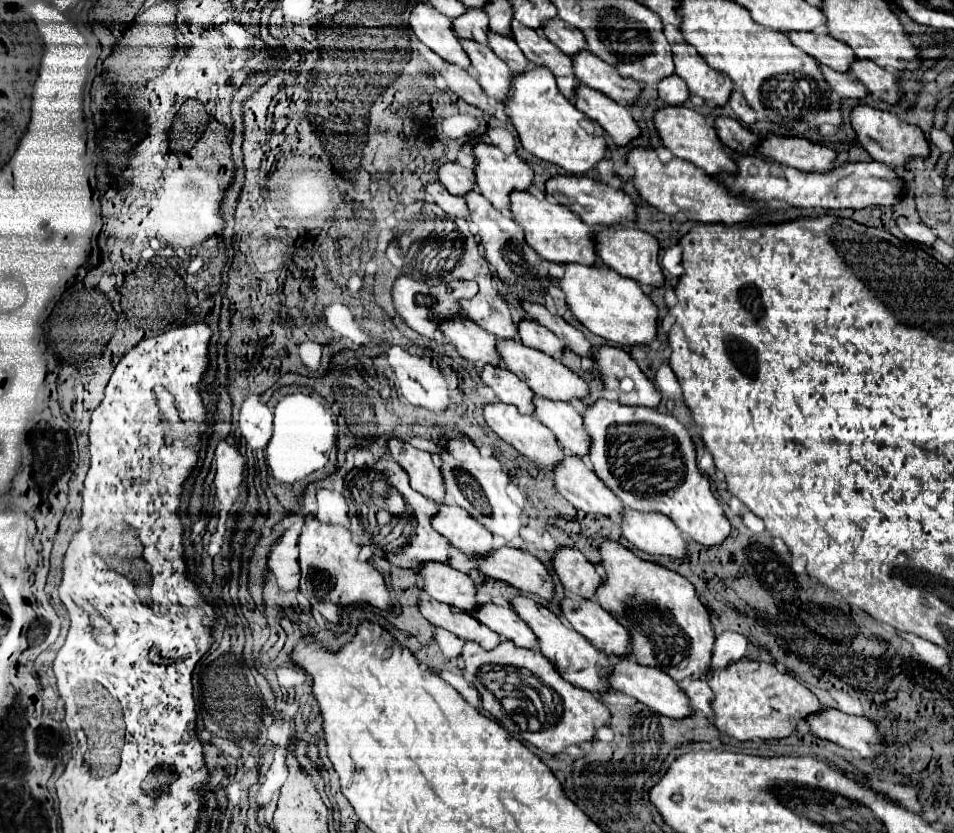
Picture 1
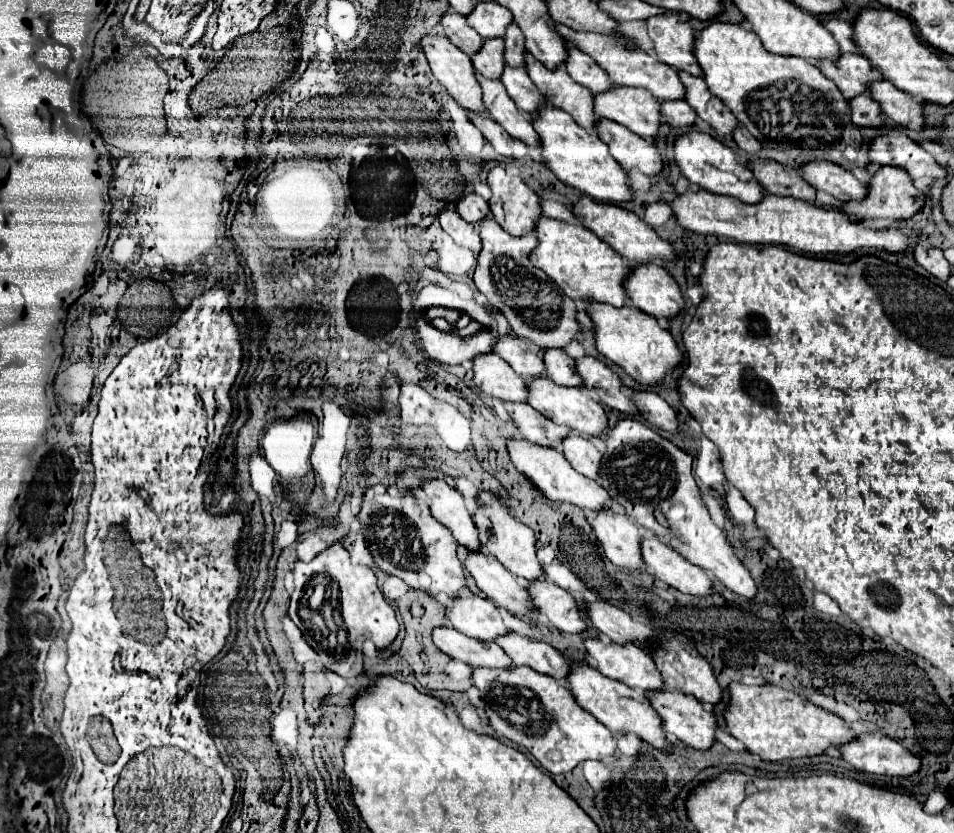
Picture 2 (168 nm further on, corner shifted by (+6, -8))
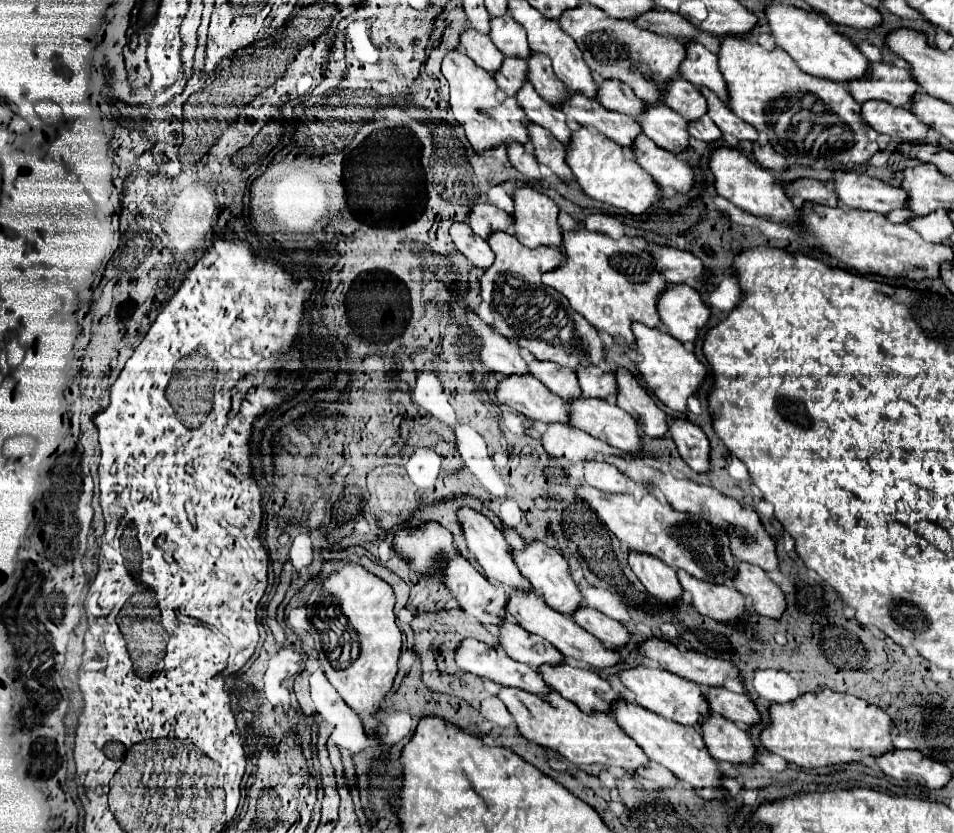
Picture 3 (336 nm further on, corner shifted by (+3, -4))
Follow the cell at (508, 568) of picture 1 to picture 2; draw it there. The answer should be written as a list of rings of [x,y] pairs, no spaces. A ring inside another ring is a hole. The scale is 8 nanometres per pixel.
[[[538,578],[534,582],[528,582],[526,592],[530,594],[538,616],[550,626],[562,632],[582,632],[586,628],[586,620],[580,614],[576,600],[560,586],[548,582],[546,578]]]

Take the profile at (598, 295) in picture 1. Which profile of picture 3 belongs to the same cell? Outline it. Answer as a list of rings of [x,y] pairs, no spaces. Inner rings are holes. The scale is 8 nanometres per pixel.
[[[637,322],[633,326],[633,334],[637,338],[635,350],[643,356],[637,368],[647,388],[673,412],[687,412],[687,400],[701,388],[701,382],[707,378],[707,368],[695,358],[693,352],[663,330],[651,330]]]

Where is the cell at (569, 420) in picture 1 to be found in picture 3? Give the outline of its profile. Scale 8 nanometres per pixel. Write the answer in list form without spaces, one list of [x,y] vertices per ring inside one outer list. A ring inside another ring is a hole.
[[[585,462],[583,464],[583,478],[585,484],[601,490],[601,492],[609,492],[609,494],[627,494],[627,478],[625,474],[619,474],[619,470],[615,470],[613,466],[607,466],[605,462]]]

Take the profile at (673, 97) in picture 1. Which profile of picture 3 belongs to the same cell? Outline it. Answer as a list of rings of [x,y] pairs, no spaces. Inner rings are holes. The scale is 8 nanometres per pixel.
[[[709,116],[701,118],[699,122],[691,122],[691,124],[689,124],[689,134],[691,134],[693,138],[697,138],[697,140],[707,142],[707,144],[713,144],[713,142],[721,140],[721,136],[723,136],[721,130],[715,126],[715,122],[713,122]]]

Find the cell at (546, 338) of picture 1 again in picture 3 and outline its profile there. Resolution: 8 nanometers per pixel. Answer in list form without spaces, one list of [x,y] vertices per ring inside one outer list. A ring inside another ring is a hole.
[[[579,368],[577,374],[585,398],[609,398],[617,394],[613,372],[605,372],[601,368]]]

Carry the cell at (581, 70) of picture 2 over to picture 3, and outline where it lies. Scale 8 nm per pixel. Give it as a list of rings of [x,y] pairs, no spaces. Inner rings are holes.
[[[595,76],[595,80],[599,82],[599,98],[603,98],[603,106],[607,110],[621,112],[633,118],[643,112],[643,102],[639,102],[635,94],[631,94],[631,90],[627,90],[627,86],[623,86],[621,82],[607,82],[599,76]]]

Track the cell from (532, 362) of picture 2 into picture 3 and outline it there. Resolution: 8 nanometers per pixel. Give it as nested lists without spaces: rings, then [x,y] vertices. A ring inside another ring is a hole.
[[[533,360],[529,366],[531,366],[531,374],[563,400],[571,402],[581,396],[581,386],[577,382],[575,370],[563,368],[553,362],[539,362],[539,360]]]

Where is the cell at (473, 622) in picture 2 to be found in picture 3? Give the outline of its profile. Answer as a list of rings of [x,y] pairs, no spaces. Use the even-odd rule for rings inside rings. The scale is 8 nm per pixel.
[[[505,622],[497,632],[499,632],[503,650],[511,658],[531,666],[533,670],[537,670],[543,664],[555,666],[555,664],[565,662],[563,654],[559,650],[555,650],[555,646],[551,646],[547,640],[543,640],[535,634],[529,634],[519,624],[511,626],[511,622]]]

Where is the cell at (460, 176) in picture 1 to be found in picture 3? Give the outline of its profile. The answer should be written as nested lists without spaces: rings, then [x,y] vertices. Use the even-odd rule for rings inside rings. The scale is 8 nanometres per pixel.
[[[477,204],[469,216],[473,232],[479,234],[483,240],[487,240],[491,232],[509,232],[511,222],[513,222],[511,214],[499,210],[493,204]]]

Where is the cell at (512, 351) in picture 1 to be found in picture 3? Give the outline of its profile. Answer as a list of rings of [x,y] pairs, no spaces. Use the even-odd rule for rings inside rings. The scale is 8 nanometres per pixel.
[[[581,398],[579,402],[567,402],[567,406],[571,406],[571,422],[575,422],[575,426],[587,434],[591,434],[593,438],[607,442],[613,448],[619,448],[623,452],[629,454],[645,454],[643,452],[643,432],[637,424],[637,420],[623,412],[621,408],[617,408],[613,402],[607,400],[599,400],[599,398]]]

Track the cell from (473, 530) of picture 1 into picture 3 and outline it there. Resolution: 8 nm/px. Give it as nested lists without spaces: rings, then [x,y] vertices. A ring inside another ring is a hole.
[[[511,594],[511,614],[515,614],[517,624],[523,626],[527,632],[537,634],[537,636],[549,640],[563,656],[579,660],[579,662],[583,660],[583,662],[587,662],[593,668],[611,668],[611,666],[623,664],[623,658],[615,650],[603,646],[603,642],[599,642],[593,634],[589,634],[587,630],[583,630],[571,618],[567,618],[567,616],[551,610],[541,598],[537,598],[537,594],[531,594],[531,596],[533,598],[519,598],[519,594]]]

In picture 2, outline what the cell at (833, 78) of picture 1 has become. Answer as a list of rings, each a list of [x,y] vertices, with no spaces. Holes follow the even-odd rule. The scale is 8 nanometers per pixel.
[[[860,94],[852,100],[848,100],[850,116],[856,126],[882,126],[884,120],[880,118],[880,108],[876,106],[876,100],[868,98],[868,94]]]

